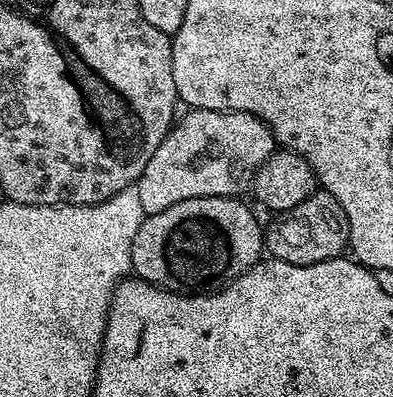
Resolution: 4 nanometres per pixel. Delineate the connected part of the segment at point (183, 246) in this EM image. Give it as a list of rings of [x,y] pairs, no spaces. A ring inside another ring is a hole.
[[[209,196],[208,198],[188,198],[188,202],[176,202],[160,214],[146,216],[136,238],[132,242],[130,266],[133,275],[140,280],[155,284],[169,292],[183,294],[209,294],[244,275],[253,264],[259,263],[264,252],[264,228],[253,217],[249,203],[241,204],[241,199],[232,196]]]

